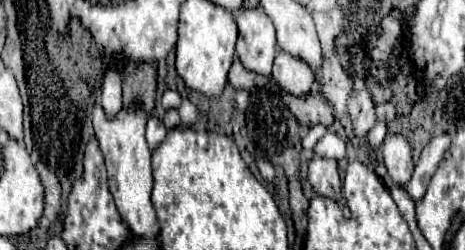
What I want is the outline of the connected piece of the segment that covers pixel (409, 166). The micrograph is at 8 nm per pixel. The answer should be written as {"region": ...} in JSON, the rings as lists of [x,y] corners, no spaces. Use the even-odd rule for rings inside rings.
{"region":[[[392,135],[384,139],[382,145],[382,157],[386,163],[386,169],[392,177],[392,181],[400,187],[404,187],[414,171],[414,161],[412,161],[412,147],[406,141],[404,135]]]}

